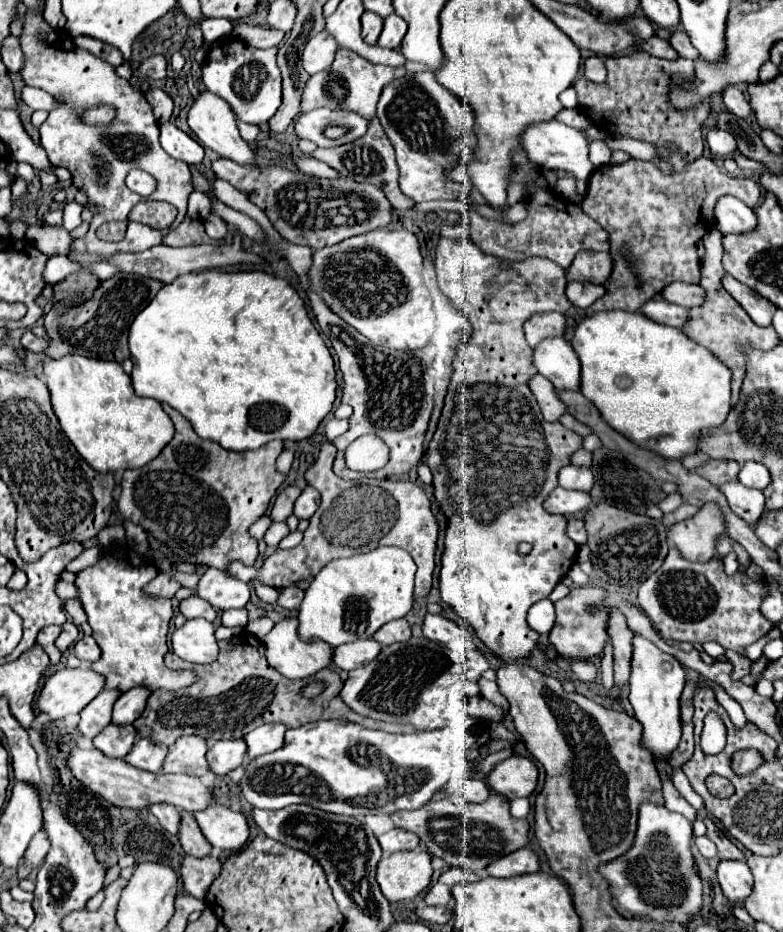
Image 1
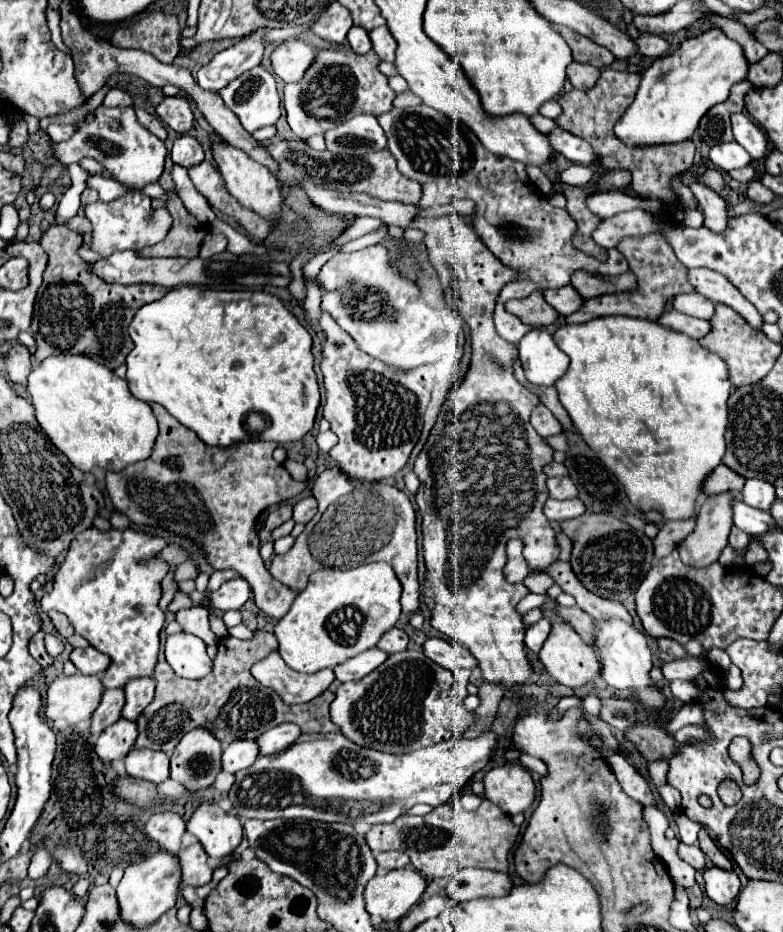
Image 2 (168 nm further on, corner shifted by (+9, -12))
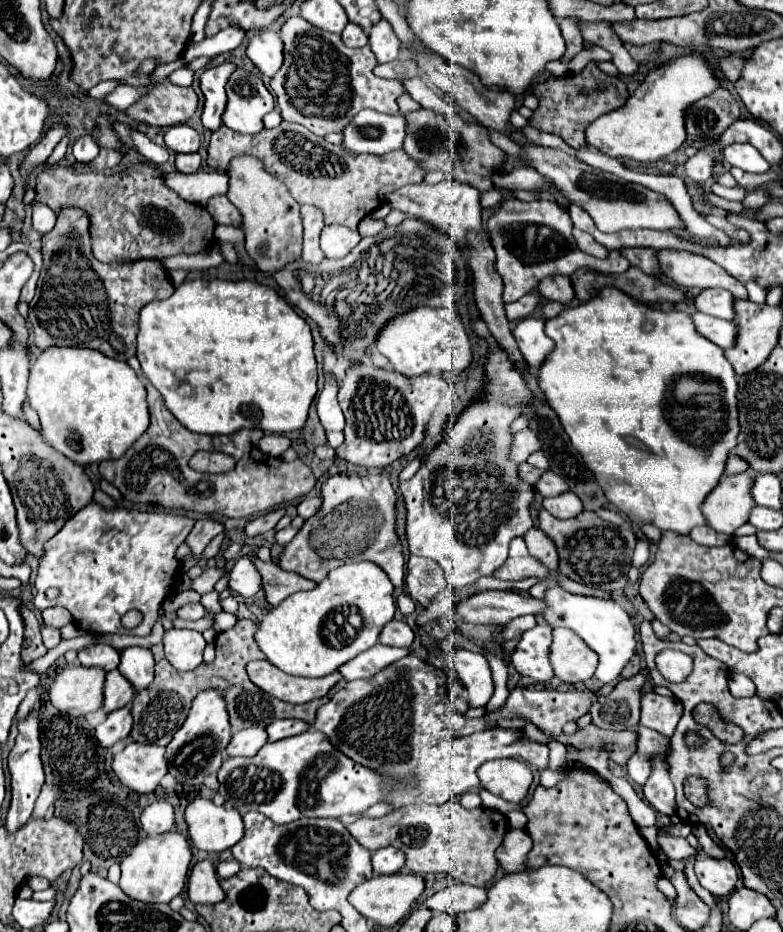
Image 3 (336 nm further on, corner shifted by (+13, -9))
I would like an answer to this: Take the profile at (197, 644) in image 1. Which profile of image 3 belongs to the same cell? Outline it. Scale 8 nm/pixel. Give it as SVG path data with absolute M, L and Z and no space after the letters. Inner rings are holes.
M172 628L164 634L166 660L180 672L196 670L204 662L202 660L204 646L206 646L206 640L196 630Z

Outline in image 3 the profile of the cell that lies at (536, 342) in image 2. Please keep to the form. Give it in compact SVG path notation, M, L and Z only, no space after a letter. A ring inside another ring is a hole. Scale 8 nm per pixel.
M530 316L520 320L514 328L514 338L530 368L540 368L546 356L554 350L554 342L544 332L542 318Z

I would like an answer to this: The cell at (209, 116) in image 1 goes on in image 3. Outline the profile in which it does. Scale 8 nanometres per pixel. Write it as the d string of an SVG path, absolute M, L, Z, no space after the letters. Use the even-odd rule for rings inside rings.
M236 156L228 164L228 200L240 210L246 234L246 252L262 272L272 274L292 260L300 260L302 252L302 218L300 206L294 202L286 186L266 172L264 164L254 156Z

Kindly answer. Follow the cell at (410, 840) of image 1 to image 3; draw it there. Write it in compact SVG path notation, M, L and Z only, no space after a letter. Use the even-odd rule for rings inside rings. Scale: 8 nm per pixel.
M394 846L380 848L372 854L372 866L376 874L394 874L404 868L404 854Z

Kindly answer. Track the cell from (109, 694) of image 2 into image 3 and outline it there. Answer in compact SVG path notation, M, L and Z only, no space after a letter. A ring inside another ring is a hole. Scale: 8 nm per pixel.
M118 670L108 672L106 682L104 682L102 710L106 714L110 714L112 710L118 710L118 708L130 704L132 698L134 698L134 688L130 686L130 682L126 682L126 678L122 678L122 674L118 674Z

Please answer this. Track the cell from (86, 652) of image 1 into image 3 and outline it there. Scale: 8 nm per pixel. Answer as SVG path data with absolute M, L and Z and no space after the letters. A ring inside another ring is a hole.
M90 644L90 646L86 646L84 650L78 652L78 660L86 668L96 666L96 668L102 668L102 670L110 672L118 666L120 654L118 654L118 650L114 650L108 644Z

